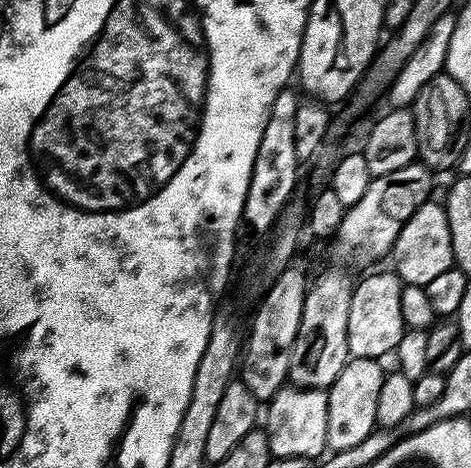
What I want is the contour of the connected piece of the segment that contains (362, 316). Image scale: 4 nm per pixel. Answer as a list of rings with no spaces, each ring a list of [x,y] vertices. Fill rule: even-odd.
[[[373,271],[364,281],[357,283],[352,289],[350,302],[350,322],[348,323],[348,354],[352,358],[366,358],[367,360],[380,360],[384,355],[395,353],[399,340],[406,331],[402,318],[402,281],[395,271]]]

